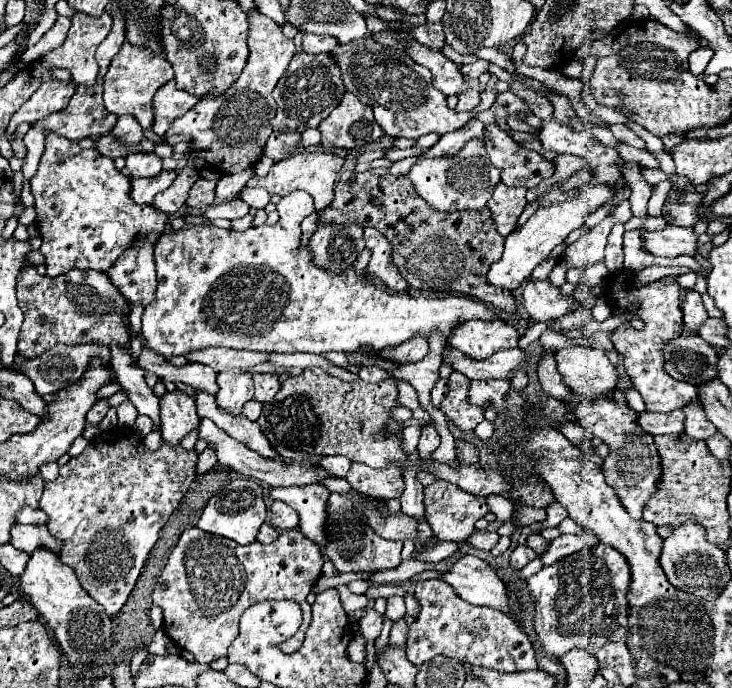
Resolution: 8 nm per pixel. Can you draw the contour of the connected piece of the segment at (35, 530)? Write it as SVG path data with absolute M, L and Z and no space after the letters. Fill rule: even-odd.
M14 525L10 531L12 545L16 549L22 549L26 553L34 553L34 549L49 549L58 554L63 543L54 539L54 535L48 531L48 527L36 527L36 525Z

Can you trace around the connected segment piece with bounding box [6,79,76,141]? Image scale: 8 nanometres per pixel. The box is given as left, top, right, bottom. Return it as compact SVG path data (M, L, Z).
M56 79L42 83L34 91L34 95L12 115L10 125L6 129L8 139L14 141L18 125L22 125L22 123L34 125L42 117L48 117L50 113L58 113L58 111L66 109L74 91L76 91L74 83L62 83L62 81L56 81Z

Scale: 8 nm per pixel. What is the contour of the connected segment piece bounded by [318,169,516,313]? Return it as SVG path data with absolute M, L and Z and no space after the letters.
M368 169L364 173L342 171L336 181L332 203L318 211L318 223L356 223L378 229L392 245L392 265L414 289L462 293L502 311L516 311L512 293L486 281L488 267L500 259L504 251L504 239L494 229L488 207L478 211L440 213L422 201L408 177L394 177L388 169Z

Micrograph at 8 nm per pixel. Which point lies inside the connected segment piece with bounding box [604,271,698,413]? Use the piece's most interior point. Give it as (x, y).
(660, 303)

